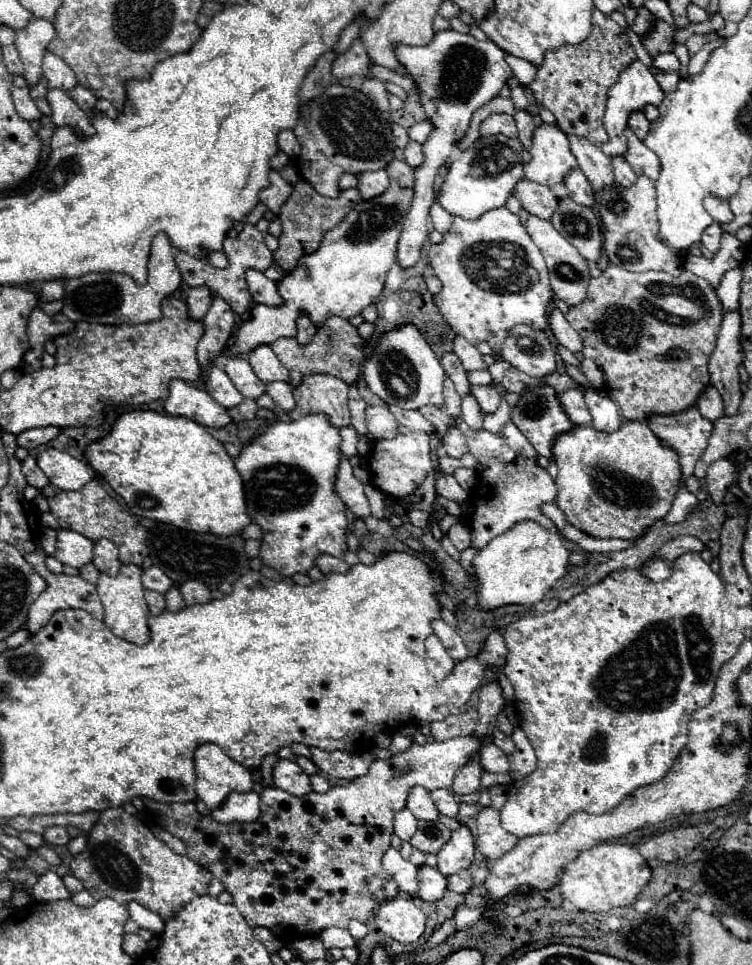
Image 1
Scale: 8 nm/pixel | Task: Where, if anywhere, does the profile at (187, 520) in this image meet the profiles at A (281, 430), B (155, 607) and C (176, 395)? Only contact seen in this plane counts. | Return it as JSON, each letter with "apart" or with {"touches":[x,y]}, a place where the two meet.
{"A":{"touches":[243,489]},"B":"apart","C":{"touches":[188,418]}}

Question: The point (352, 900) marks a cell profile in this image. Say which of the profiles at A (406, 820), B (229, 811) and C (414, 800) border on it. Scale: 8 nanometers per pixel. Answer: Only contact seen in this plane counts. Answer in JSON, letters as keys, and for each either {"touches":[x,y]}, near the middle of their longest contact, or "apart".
{"A":{"touches":[394,819]},"B":{"touches":[239,821]},"C":{"touches":[420,786]}}

